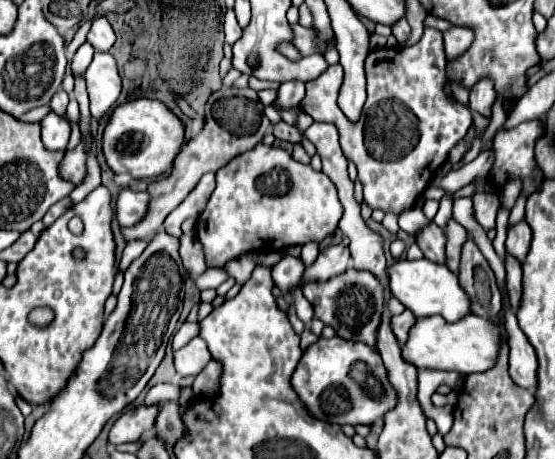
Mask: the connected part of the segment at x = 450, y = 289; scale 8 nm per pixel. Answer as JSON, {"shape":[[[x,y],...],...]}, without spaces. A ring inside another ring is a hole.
{"shape":[[[398,260],[392,268],[388,268],[388,286],[390,292],[408,308],[414,312],[416,318],[426,316],[442,316],[444,320],[460,320],[462,316],[470,314],[470,296],[462,292],[462,286],[458,284],[458,274],[450,272],[444,264],[432,262],[432,260]]]}

